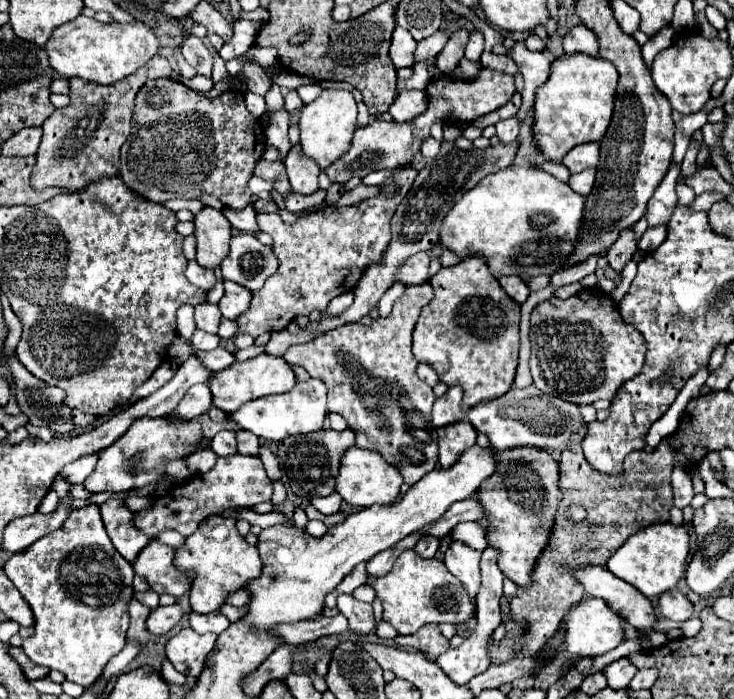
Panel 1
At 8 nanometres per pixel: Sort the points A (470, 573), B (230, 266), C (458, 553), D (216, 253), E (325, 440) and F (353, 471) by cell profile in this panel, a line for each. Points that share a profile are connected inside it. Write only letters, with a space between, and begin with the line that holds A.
A C
B
D
E
F

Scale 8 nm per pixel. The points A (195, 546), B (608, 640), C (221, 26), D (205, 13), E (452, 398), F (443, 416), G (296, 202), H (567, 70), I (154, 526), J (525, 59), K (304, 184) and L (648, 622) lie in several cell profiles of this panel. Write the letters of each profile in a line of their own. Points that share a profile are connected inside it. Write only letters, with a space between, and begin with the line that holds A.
A
B
C D
E F
G
H
I
J
K
L

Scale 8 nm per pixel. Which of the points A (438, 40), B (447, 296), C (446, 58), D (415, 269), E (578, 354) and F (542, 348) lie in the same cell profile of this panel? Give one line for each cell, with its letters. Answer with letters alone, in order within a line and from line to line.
A
B
C
D
E F

